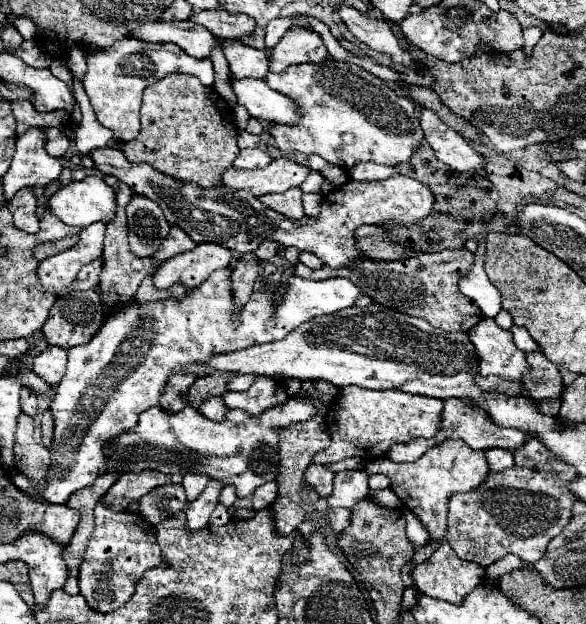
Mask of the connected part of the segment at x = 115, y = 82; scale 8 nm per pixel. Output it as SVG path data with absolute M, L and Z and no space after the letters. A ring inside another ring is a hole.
M127 37L117 41L111 49L103 49L87 55L87 73L83 85L99 123L111 129L117 141L127 143L135 139L135 135L139 133L139 107L141 107L143 89L153 85L161 77L169 75L171 71L191 73L199 77L203 85L209 87L213 85L215 79L215 71L209 59L195 59L171 43L147 43L147 41L137 41L135 37ZM123 71L131 71L131 73L125 75Z

